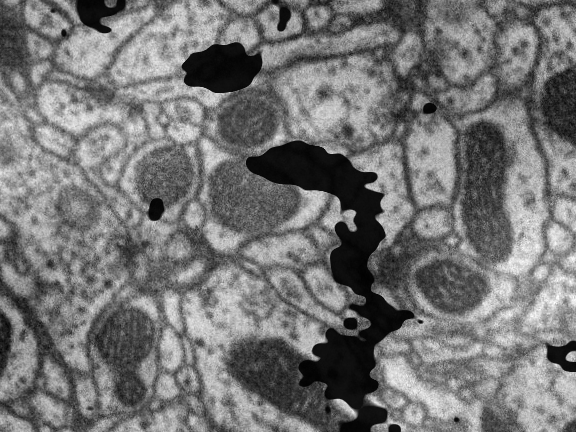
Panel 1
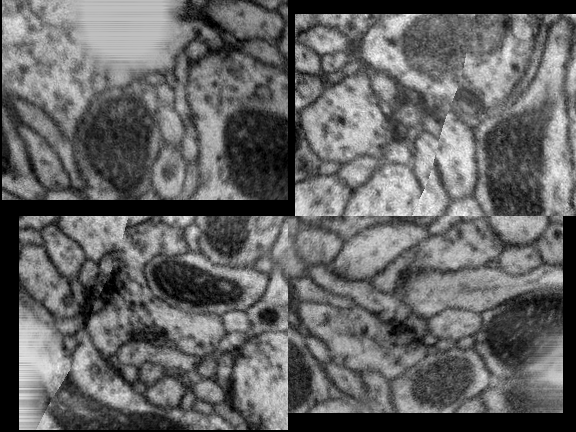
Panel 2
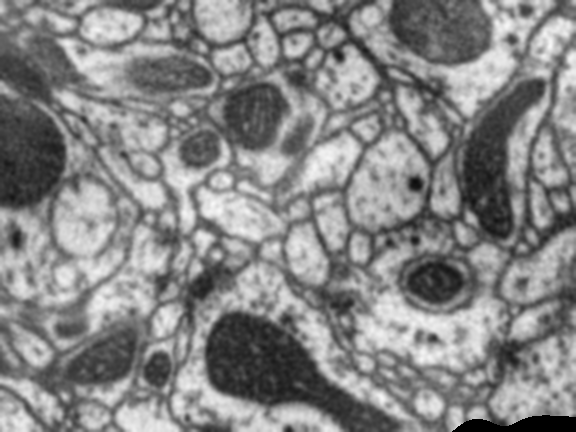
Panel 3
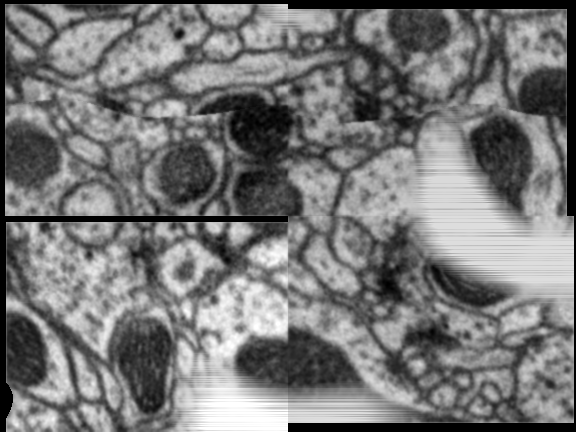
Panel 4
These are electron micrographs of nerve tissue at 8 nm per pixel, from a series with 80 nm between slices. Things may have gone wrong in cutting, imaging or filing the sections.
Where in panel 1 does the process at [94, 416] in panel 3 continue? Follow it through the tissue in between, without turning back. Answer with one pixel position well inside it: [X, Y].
[45, 410]

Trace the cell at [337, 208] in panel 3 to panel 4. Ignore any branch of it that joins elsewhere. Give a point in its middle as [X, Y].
[352, 246]

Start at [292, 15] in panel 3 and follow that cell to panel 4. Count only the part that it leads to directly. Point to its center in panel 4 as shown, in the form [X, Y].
[314, 21]

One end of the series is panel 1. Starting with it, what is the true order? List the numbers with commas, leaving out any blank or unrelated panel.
1, 4, 2, 3

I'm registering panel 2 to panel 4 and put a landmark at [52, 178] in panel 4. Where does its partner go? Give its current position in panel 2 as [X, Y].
[297, 396]

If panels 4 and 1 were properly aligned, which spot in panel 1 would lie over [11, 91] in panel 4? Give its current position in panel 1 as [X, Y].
[28, 88]

